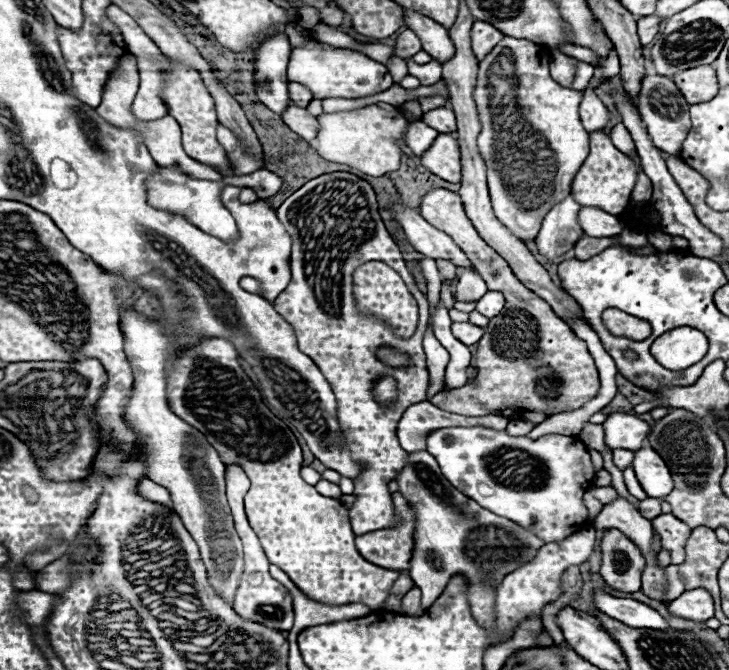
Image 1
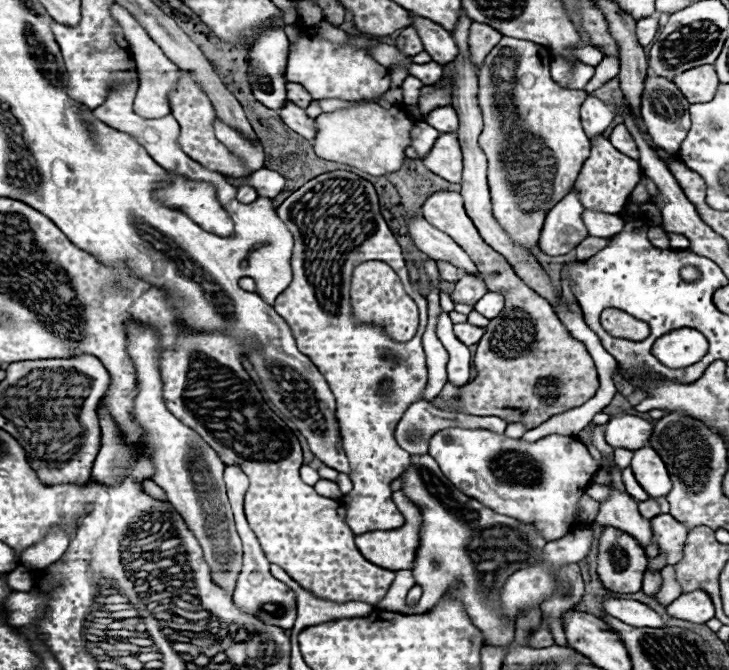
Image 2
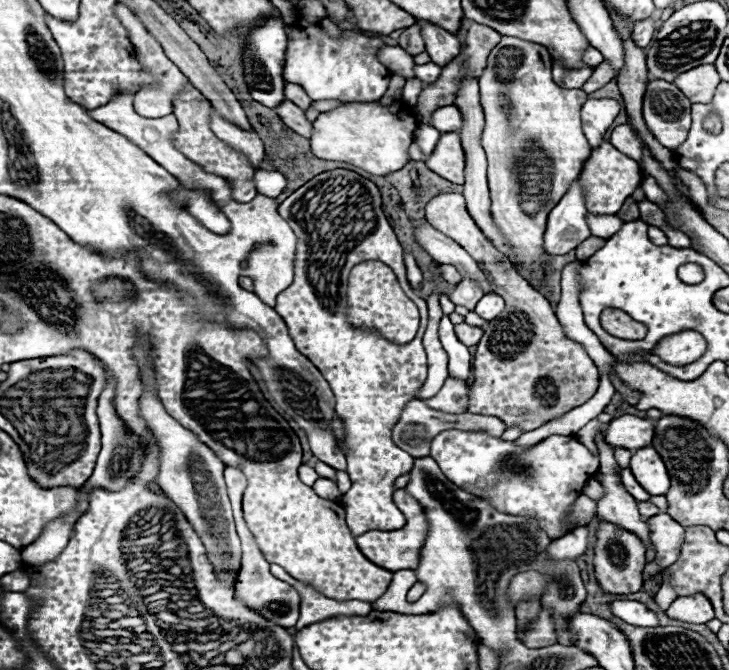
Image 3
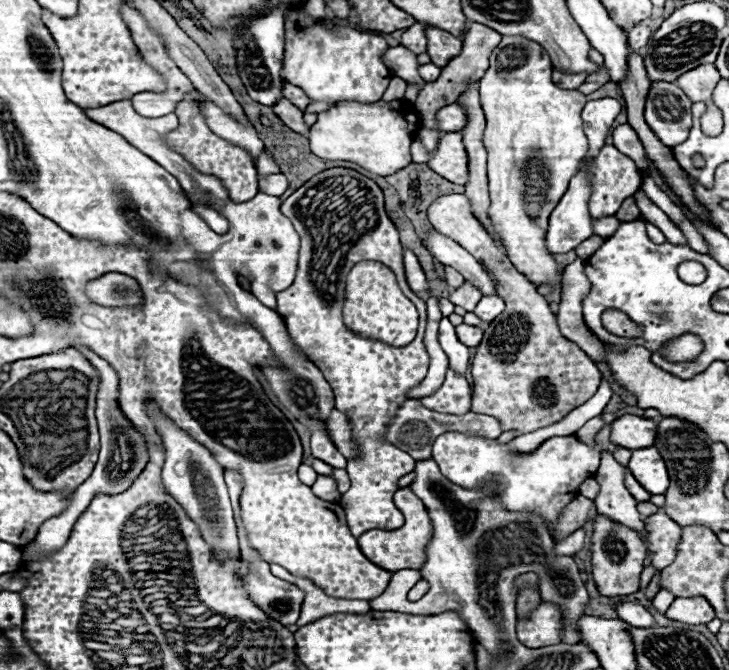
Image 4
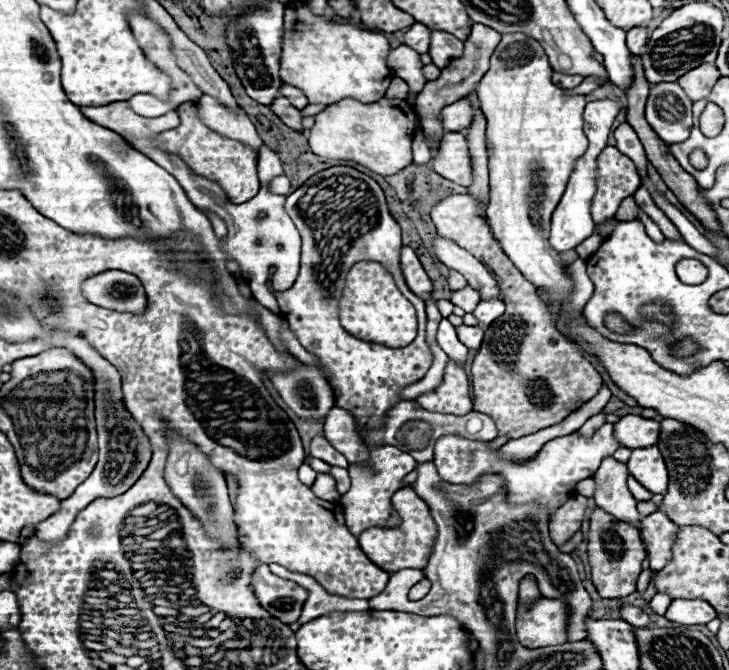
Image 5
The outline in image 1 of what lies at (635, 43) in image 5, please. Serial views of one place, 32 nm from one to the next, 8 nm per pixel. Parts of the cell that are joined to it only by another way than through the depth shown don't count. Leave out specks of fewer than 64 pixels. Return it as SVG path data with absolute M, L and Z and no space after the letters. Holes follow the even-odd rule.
M646 16L638 20L638 36L642 44L648 44L654 40L654 36L660 30L660 18L658 16Z

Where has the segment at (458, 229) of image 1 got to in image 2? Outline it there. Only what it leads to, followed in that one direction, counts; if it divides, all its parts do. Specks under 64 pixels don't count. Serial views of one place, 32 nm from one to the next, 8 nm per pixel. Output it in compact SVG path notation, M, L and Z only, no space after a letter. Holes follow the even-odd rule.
M448 190L432 192L422 206L422 216L468 252L488 290L500 292L506 298L504 312L490 320L478 342L474 354L476 378L460 390L454 410L472 416L492 414L506 422L522 422L528 428L536 428L548 418L588 402L598 390L598 374L588 350L570 336L552 306L514 274L506 258L482 240L476 226L466 216L460 194Z

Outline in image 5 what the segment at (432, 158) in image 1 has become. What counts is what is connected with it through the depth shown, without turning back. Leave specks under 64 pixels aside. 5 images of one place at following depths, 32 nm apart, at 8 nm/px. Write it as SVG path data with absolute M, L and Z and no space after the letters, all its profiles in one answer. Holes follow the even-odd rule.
M446 132L440 140L438 154L430 160L430 164L434 172L454 184L472 184L472 160L462 132Z

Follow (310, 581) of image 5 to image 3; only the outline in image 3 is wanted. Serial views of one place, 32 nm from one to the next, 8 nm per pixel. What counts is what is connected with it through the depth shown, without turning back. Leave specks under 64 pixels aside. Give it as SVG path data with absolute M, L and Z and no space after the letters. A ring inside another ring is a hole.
M271 564L270 571L276 578L294 586L300 593L300 618L296 622L296 632L300 628L304 628L306 624L314 624L314 622L328 620L328 618L334 618L334 616L366 616L372 610L372 606L368 602L359 600L336 602L336 600L330 600L330 598L318 594L314 588L310 588L310 586L306 586L303 582L290 576L277 564Z

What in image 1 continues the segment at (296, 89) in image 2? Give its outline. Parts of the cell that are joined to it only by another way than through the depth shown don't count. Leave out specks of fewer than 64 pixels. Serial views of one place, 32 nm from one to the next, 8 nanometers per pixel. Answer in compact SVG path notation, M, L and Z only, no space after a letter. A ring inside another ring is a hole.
M290 82L288 84L288 88L290 88L290 98L292 98L292 102L296 104L296 106L308 106L308 102L312 100L312 92L304 86L304 84L300 84L300 82Z

